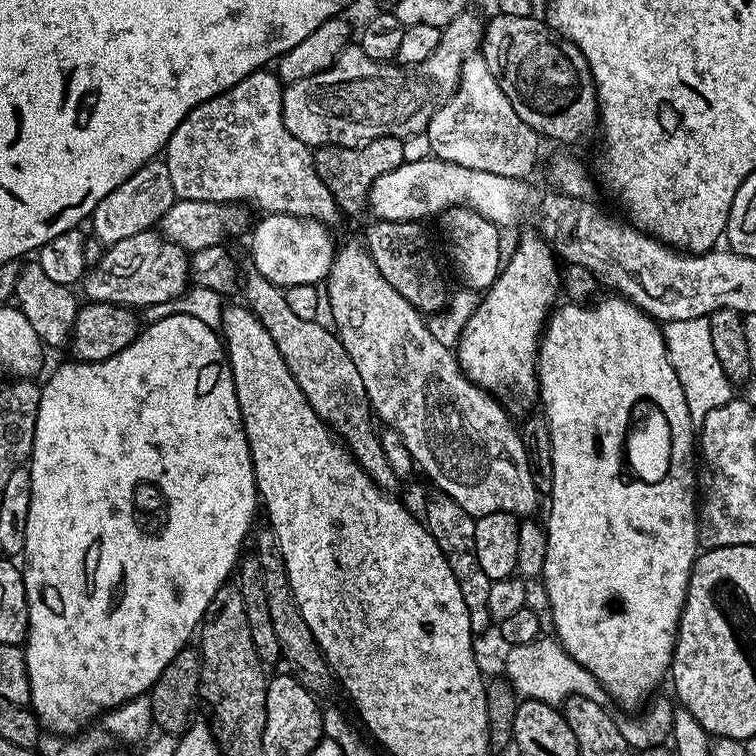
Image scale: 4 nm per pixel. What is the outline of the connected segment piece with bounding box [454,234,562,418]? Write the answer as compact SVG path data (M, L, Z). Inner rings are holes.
M543 236L522 237L512 257L503 261L500 277L479 297L474 314L458 334L460 345L454 348L469 380L495 396L516 418L531 413L538 404L536 355L540 353L544 326L557 307L556 295L562 292L562 272L556 264L552 245Z

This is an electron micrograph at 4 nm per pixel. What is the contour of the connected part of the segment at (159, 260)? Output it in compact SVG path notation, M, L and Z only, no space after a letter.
M149 230L122 238L122 242L117 244L107 245L101 261L85 271L82 289L91 303L120 304L124 308L143 310L183 295L189 284L189 253Z

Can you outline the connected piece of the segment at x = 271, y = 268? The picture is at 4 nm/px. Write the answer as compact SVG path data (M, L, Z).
M286 214L261 215L261 220L251 225L252 264L255 275L269 280L277 288L289 289L307 284L319 285L328 275L332 260L336 257L337 245L319 220Z

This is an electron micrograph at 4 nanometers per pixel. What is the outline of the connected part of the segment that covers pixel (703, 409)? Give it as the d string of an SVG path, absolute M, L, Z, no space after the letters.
M708 317L669 320L663 325L662 331L666 358L671 362L673 375L679 380L680 392L684 393L686 397L689 425L698 430L704 424L706 414L709 413L710 409L717 409L718 406L722 406L733 399L734 386L724 374L720 361L715 355Z

